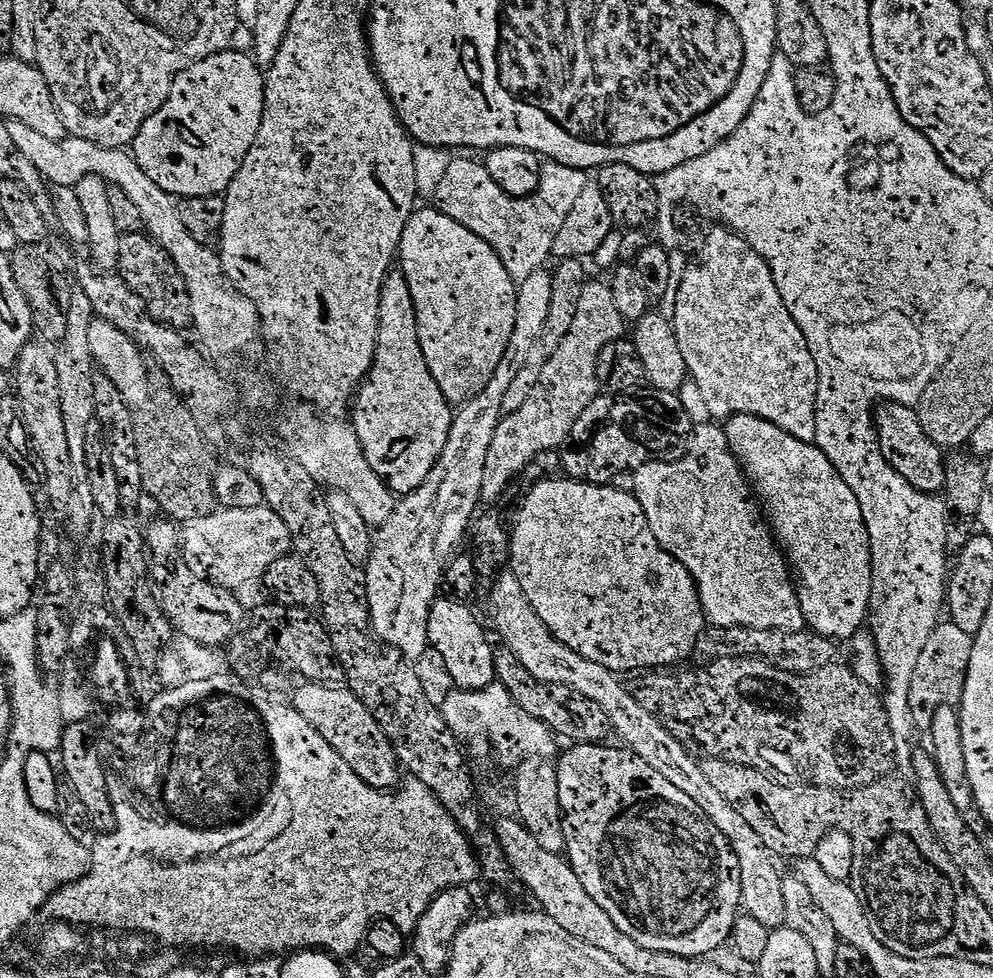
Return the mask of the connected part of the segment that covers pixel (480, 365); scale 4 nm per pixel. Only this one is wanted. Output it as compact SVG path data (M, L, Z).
M435 206L423 208L412 213L406 222L406 230L402 230L398 268L403 272L414 298L418 342L422 346L426 366L430 366L430 374L434 374L434 382L438 382L438 390L442 390L449 404L463 406L486 390L486 382L494 378L494 370L498 370L498 362L502 362L502 354L506 354L506 346L510 346L518 284L510 278L510 274L506 274L502 258L498 258L498 254L485 240L478 238L478 234L466 230L466 226L454 222L454 218L442 214Z

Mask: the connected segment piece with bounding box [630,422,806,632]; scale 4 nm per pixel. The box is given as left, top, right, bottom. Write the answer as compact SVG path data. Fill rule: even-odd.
M707 422L708 424L697 423L692 433L692 440L688 443L688 452L680 460L675 460L667 464L666 462L650 462L646 466L637 468L631 477L631 491L634 493L636 501L642 506L646 514L646 522L658 538L662 550L666 550L675 560L682 562L686 570L692 575L692 581L696 583L696 589L700 595L700 604L704 607L704 615L707 623L714 626L713 629L721 628L753 628L754 630L778 630L779 632L803 632L806 625L800 599L796 593L797 585L794 583L793 573L790 571L790 565L780 547L776 543L776 537L772 535L772 529L762 511L761 505L756 499L755 492L752 491L751 484L744 471L740 468L740 463L734 458L730 450L730 442L726 442L726 434L723 427L716 422Z

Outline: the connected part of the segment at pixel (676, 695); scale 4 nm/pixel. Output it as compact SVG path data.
M725 656L713 659L713 664L708 664L705 668L696 668L693 672L684 672L681 676L667 676L669 673L664 670L652 670L647 674L641 675L637 684L631 685L632 694L642 707L650 714L662 722L682 746L691 750L693 753L701 754L713 760L725 760L741 764L747 768L753 768L759 772L766 772L769 776L781 781L791 782L796 786L811 786L814 788L865 788L874 782L891 777L892 767L896 764L896 748L898 742L892 733L890 718L884 709L884 701L881 693L875 688L864 685L855 676L851 667L842 666L843 663L837 662L829 664L827 668L811 672L805 676L795 676L792 672L778 670L772 664L767 664L765 660L743 660L742 658L726 658Z

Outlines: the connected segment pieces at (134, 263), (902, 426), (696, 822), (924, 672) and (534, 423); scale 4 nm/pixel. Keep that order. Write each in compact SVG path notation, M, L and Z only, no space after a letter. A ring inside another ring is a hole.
M144 232L121 235L118 246L118 275L134 294L138 294L138 298L142 298L142 302L146 302L146 310L159 324L167 324L177 330L192 328L190 290L186 290L186 278L182 278L170 254L166 254L162 246L155 244L151 236Z
M884 402L875 409L874 423L878 442L886 462L895 472L902 474L910 486L914 486L920 492L940 494L944 491L946 482L946 470L944 462L945 453L922 430L920 425L920 413L915 407L895 402Z
M604 742L599 744L573 743L569 747L572 749L564 757L561 755L556 764L558 798L564 815L566 859L571 864L574 874L578 874L582 886L586 886L586 894L590 894L590 898L594 898L594 902L598 902L598 906L602 906L602 910L606 910L606 914L610 914L614 926L618 926L618 930L622 930L622 934L634 938L634 942L638 942L638 946L646 946L646 950L662 950L666 954L678 954L679 956L711 957L715 948L729 943L732 927L742 908L738 858L728 844L728 839L722 834L722 830L718 830L718 826L714 826L714 822L710 822L710 818L701 810L698 802L694 802L694 798L690 798L690 794L682 794L682 790L678 790L678 786L666 782L666 778L662 778L662 774L658 774L658 770L654 770L654 766L650 766L650 762L638 758L627 748L623 746L607 748L608 746Z
M950 622L936 625L933 634L922 650L920 661L914 669L910 688L911 718L917 733L928 734L931 730L936 710L944 706L959 707L964 696L965 678L968 677L970 656L973 654L974 638Z
M596 278L589 279L582 290L582 298L578 301L578 314L574 317L574 326L570 326L570 334L566 334L566 338L562 338L562 342L551 349L552 357L545 362L544 369L539 369L538 373L540 376L538 378L537 386L535 386L533 393L530 394L530 398L523 403L520 410L505 415L500 421L498 430L494 430L494 442L490 442L490 454L486 454L486 470L482 470L482 494L480 495L480 498L485 505L495 505L492 503L494 503L495 500L511 486L512 479L514 479L519 472L526 471L527 468L543 454L543 452L548 452L551 448L553 448L553 450L559 449L566 441L568 441L570 430L574 430L574 422L578 418L582 418L582 410L586 410L586 406L590 406L590 402L594 402L594 398L601 395L600 383L598 382L598 354L602 354L602 350L606 350L606 346L610 346L610 342L625 339L626 332L624 332L624 328L626 328L626 322L622 318L622 314L618 314L618 306L614 306L614 294L612 293L611 287L609 287L607 283L599 284L599 282L596 281Z

